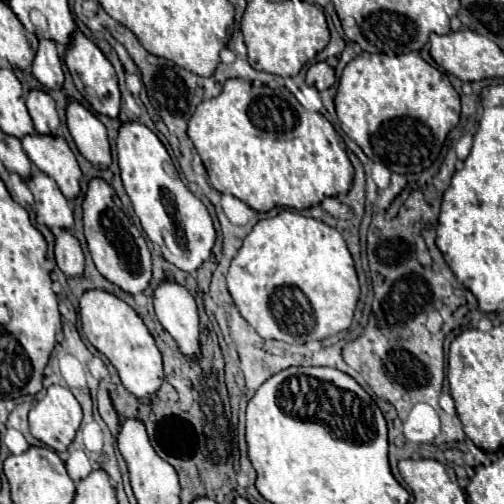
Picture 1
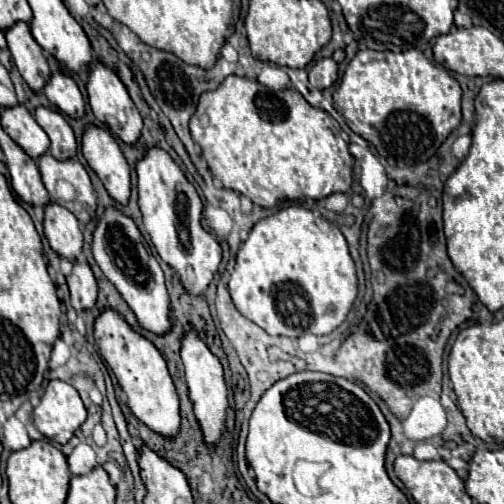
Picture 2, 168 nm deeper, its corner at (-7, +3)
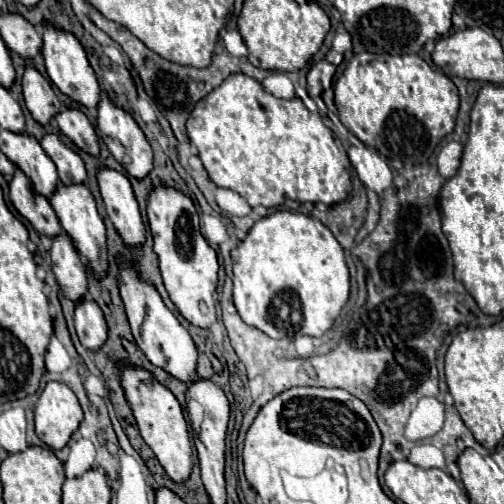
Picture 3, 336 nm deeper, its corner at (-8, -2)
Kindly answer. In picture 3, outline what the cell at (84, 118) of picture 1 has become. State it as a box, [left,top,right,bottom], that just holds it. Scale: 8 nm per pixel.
[98,166,144,246]

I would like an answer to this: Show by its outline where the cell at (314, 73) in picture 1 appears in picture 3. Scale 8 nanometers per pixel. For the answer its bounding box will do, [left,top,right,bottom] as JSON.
[308,60,336,98]

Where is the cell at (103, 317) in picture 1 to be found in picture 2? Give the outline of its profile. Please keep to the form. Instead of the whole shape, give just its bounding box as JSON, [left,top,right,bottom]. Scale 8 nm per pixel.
[95,309,181,439]

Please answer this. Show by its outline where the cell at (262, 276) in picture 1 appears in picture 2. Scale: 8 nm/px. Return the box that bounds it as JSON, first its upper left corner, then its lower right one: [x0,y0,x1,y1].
[229,207,357,335]

